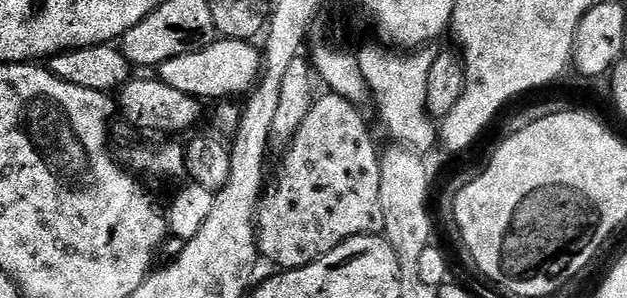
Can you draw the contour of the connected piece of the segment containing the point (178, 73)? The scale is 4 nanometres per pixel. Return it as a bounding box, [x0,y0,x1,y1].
[158,38,262,101]

